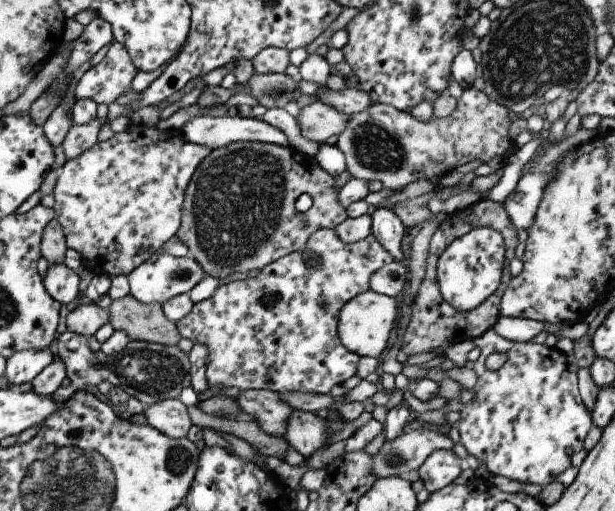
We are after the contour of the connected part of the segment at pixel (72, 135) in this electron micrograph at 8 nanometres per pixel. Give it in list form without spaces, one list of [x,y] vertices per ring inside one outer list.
[[[96,116],[90,120],[90,123],[86,122],[84,125],[74,124],[61,143],[64,146],[65,157],[71,160],[82,155],[83,151],[90,149],[97,142],[101,125],[106,122],[107,117],[101,119]]]

